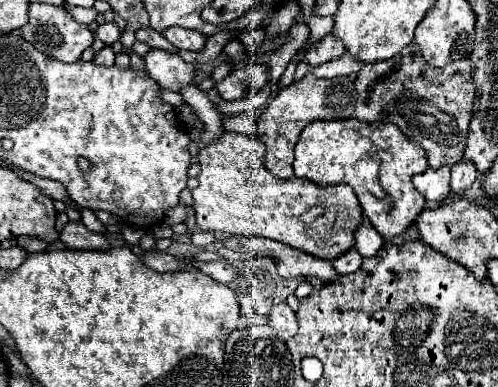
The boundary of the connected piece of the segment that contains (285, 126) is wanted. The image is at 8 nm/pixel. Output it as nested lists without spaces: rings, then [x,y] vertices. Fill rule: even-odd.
[[[306,74],[300,82],[292,82],[290,86],[282,88],[280,94],[270,100],[270,104],[260,114],[258,138],[266,144],[266,168],[276,178],[290,178],[292,170],[292,150],[298,142],[298,136],[306,124],[314,120],[346,120],[354,118],[354,104],[356,104],[356,88],[354,82],[346,76],[342,78],[316,78],[314,74]]]

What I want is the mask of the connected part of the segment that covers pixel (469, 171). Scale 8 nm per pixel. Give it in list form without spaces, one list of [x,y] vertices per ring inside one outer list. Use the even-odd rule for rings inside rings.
[[[464,160],[458,162],[454,168],[452,168],[452,182],[450,182],[450,194],[446,198],[452,198],[452,196],[462,196],[466,190],[470,190],[470,186],[474,184],[474,180],[478,178],[478,170],[474,168],[474,164],[466,164]]]

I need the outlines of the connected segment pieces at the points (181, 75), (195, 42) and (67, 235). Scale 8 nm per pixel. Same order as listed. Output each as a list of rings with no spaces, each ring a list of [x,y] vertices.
[[[152,48],[144,56],[144,62],[150,78],[154,78],[162,88],[174,90],[174,92],[188,86],[196,72],[196,66],[184,62],[178,54],[156,50],[156,48]]]
[[[172,26],[172,28],[166,28],[164,30],[164,36],[176,46],[176,48],[182,48],[182,50],[192,50],[192,52],[198,52],[204,48],[206,44],[206,36],[198,30],[188,30],[188,28],[180,28],[180,26]]]
[[[68,222],[60,232],[60,240],[72,250],[108,250],[108,242],[100,233],[88,230],[82,222]]]

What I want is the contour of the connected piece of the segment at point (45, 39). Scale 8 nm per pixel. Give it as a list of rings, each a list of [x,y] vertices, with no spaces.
[[[30,4],[28,24],[22,28],[22,32],[24,32],[22,34],[24,40],[28,40],[46,56],[62,62],[78,62],[82,52],[90,48],[94,42],[94,34],[86,24],[76,22],[64,6],[50,6],[50,4]]]

